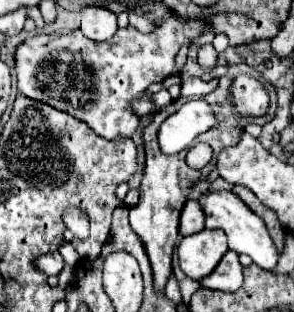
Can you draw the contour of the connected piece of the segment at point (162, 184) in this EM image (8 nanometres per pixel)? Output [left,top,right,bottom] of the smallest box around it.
[130,97,236,293]

